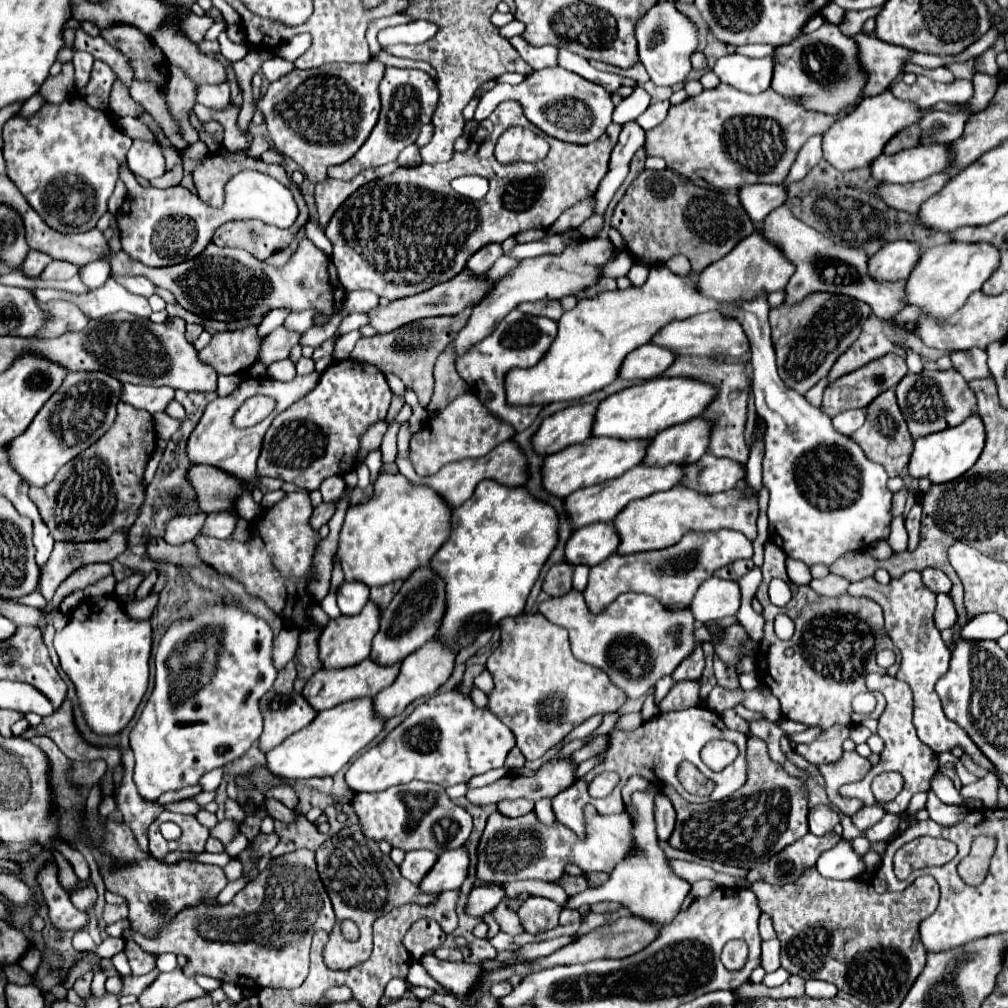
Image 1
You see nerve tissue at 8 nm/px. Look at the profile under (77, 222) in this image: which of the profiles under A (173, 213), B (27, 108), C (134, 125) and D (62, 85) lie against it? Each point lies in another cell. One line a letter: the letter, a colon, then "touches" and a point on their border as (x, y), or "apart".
A: touches (118, 169)
B: touches (33, 114)
C: touches (122, 132)
D: touches (61, 102)

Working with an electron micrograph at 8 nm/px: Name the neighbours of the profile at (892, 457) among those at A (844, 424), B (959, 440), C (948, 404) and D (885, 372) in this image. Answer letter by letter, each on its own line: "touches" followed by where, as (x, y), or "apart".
A: touches (863, 423)
B: touches (910, 455)
C: touches (903, 415)
D: touches (877, 395)

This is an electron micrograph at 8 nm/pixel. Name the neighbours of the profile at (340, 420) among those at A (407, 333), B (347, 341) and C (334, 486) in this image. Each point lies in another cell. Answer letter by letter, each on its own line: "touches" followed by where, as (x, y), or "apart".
A: touches (368, 364)
B: touches (341, 359)
C: touches (329, 476)

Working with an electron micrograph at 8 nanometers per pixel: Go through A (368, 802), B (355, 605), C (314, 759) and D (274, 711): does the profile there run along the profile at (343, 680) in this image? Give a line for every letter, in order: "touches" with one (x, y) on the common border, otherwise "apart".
A: apart
B: apart
C: touches (343, 702)
D: touches (308, 703)

